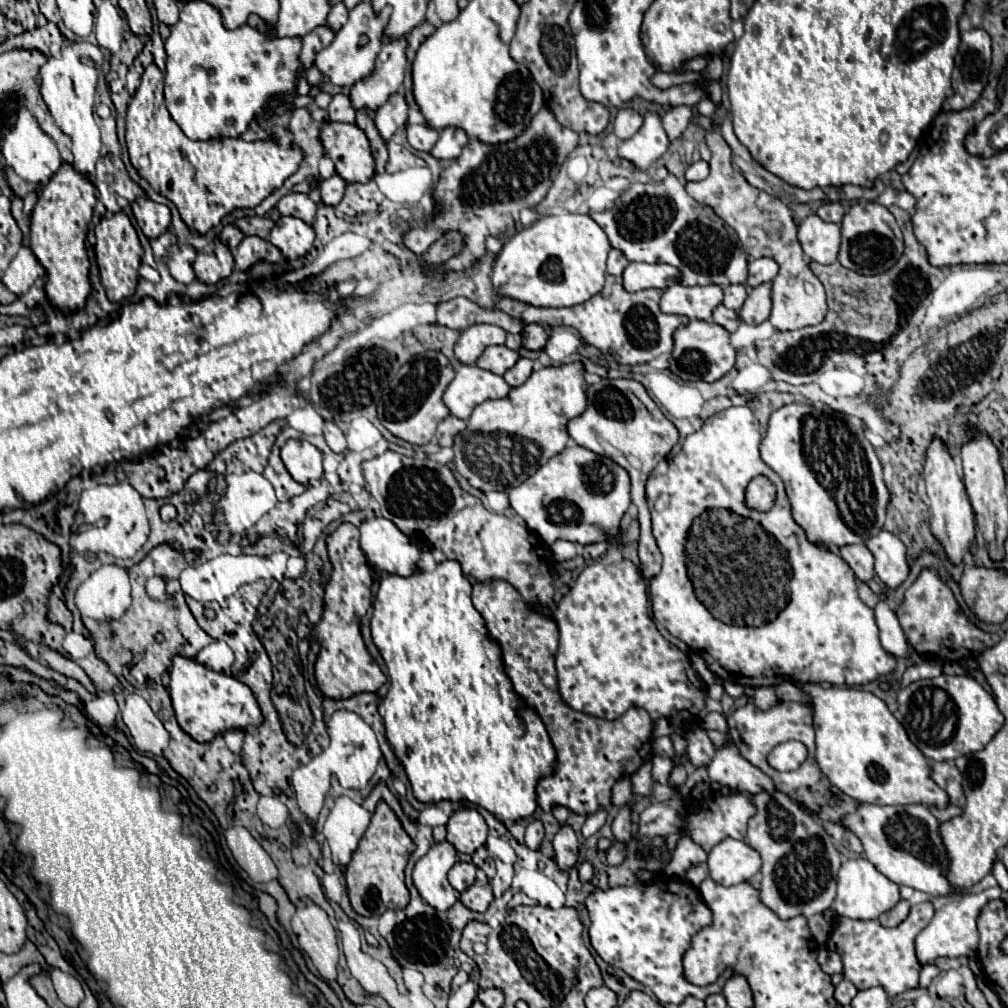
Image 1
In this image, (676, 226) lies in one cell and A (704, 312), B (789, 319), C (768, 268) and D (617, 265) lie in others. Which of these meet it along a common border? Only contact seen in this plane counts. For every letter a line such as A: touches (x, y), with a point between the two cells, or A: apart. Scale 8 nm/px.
A: touches (700, 285)
B: touches (710, 207)
C: touches (747, 270)
D: touches (622, 253)

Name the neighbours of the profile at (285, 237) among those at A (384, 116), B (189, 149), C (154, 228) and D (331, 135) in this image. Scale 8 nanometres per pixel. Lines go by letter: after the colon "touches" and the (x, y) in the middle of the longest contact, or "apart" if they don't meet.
A: apart
B: apart
C: apart
D: apart

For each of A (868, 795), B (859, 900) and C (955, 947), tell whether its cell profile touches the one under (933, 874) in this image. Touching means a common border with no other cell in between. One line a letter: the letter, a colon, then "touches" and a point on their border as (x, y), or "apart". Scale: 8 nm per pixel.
A: touches (896, 804)
B: touches (879, 871)
C: touches (944, 896)

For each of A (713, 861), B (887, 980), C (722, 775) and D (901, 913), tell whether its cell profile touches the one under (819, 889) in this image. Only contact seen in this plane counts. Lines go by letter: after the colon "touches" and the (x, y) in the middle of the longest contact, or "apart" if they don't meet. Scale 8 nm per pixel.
A: touches (757, 852)
B: touches (828, 934)
C: touches (763, 791)
D: apart

